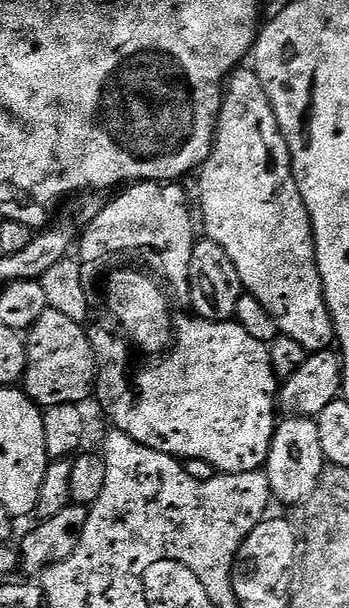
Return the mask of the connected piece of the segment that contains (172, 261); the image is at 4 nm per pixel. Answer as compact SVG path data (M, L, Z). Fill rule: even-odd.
M136 182L116 193L116 198L112 202L108 201L95 218L86 223L77 242L78 261L87 264L103 262L114 254L155 254L160 272L167 277L165 286L169 291L170 301L176 307L190 307L189 260L193 256L197 235L191 227L187 194L179 186L182 185Z

